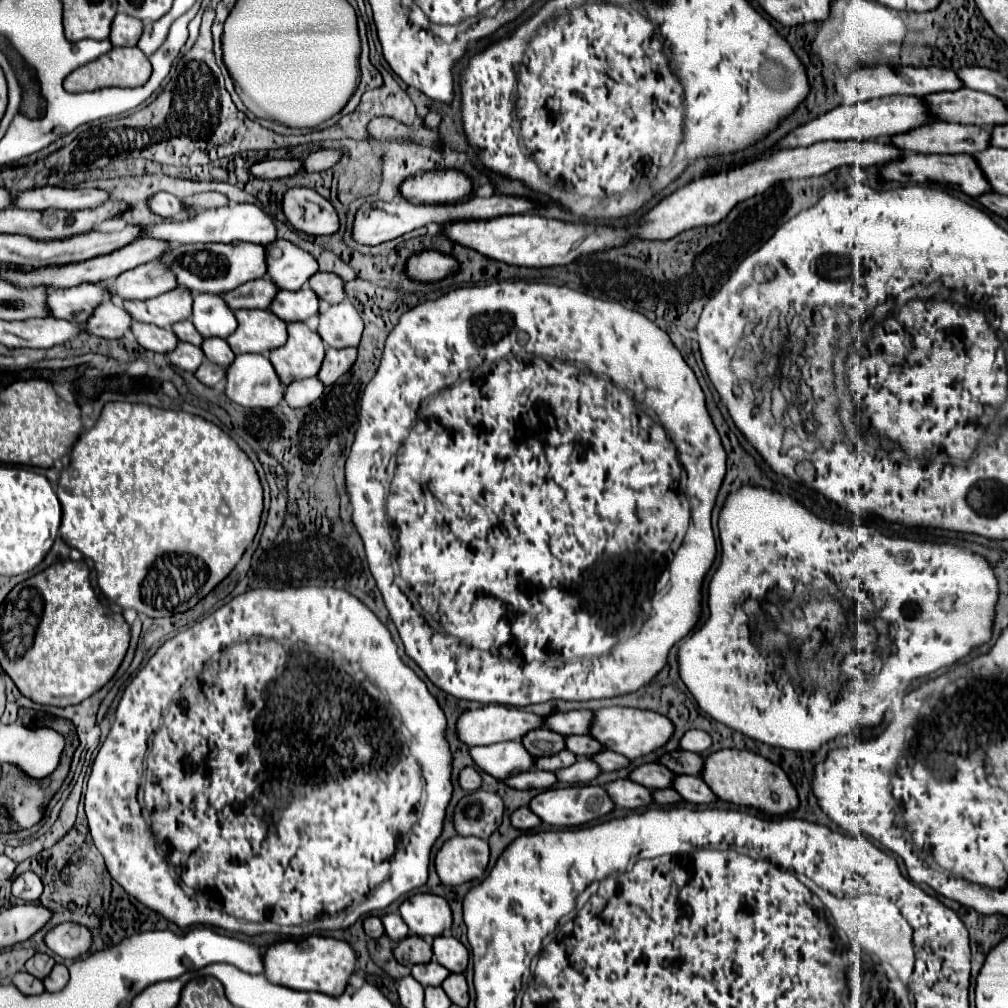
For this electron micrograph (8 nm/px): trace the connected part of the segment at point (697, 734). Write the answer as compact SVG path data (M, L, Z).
M687 730L683 734L683 738L679 740L679 746L683 750L701 754L701 752L705 752L711 746L711 736L707 732L703 732L703 730Z

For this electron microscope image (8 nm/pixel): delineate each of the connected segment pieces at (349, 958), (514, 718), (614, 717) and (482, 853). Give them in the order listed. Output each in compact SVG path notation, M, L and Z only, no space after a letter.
M307 936L303 940L281 940L267 944L263 950L265 976L271 984L289 986L293 990L315 990L331 996L339 996L347 986L347 978L355 968L355 952L343 940L327 936Z
M487 704L465 710L457 720L457 738L467 746L487 746L505 740L519 740L543 724L541 716L525 710Z
M599 708L593 712L591 726L589 726L589 736L605 748L613 750L617 754L623 754L625 758L639 758L643 754L649 754L655 748L661 748L673 734L673 724L669 718L651 712L651 710L639 710L639 708Z
M453 836L453 838L445 840L443 846L437 850L437 856L435 856L437 876L447 886L459 886L459 884L463 884L467 880L481 878L487 864L489 864L489 846L487 846L485 840L479 840L479 838L473 838L473 836L471 838Z

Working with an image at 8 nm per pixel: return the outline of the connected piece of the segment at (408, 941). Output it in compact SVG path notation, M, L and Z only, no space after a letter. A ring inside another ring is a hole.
M411 934L401 942L397 942L397 946L393 948L393 956L397 958L399 964L413 966L413 964L429 962L433 958L433 950L431 950L431 944L427 944L423 938L419 938L417 934Z

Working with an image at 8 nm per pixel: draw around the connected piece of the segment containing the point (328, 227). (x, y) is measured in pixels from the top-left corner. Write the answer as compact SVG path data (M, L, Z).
M289 188L283 194L283 214L287 222L305 234L333 234L339 228L335 208L311 188Z

